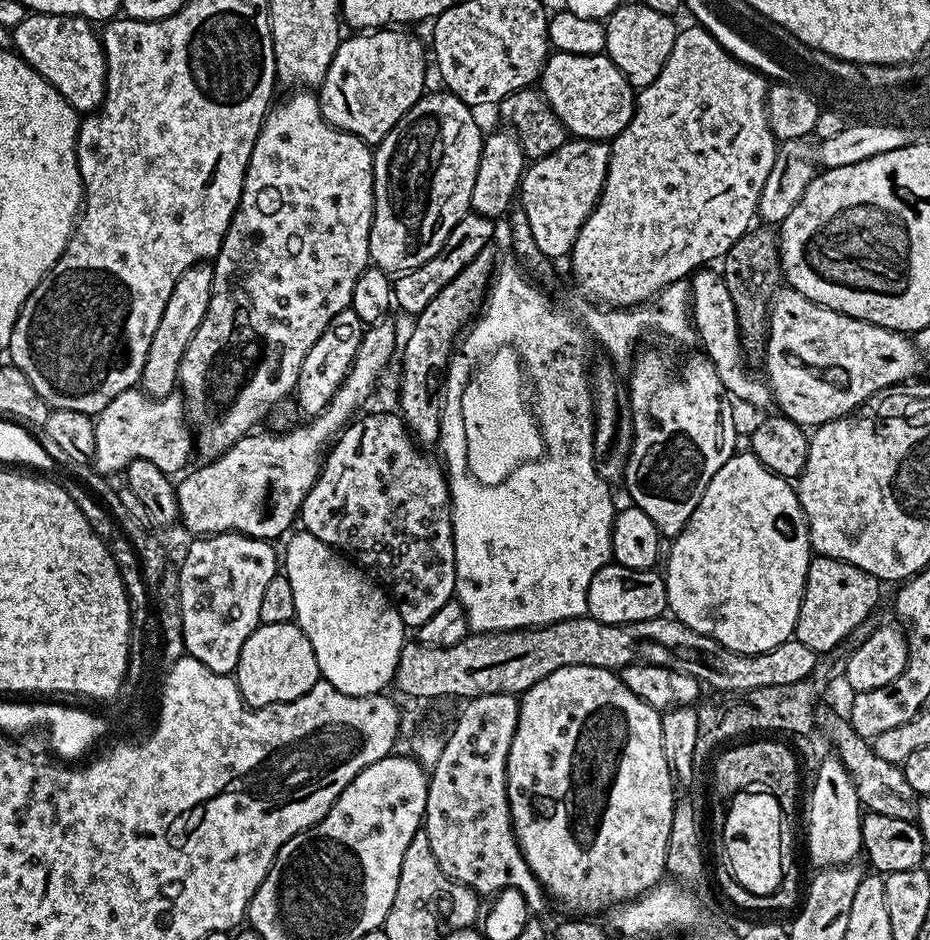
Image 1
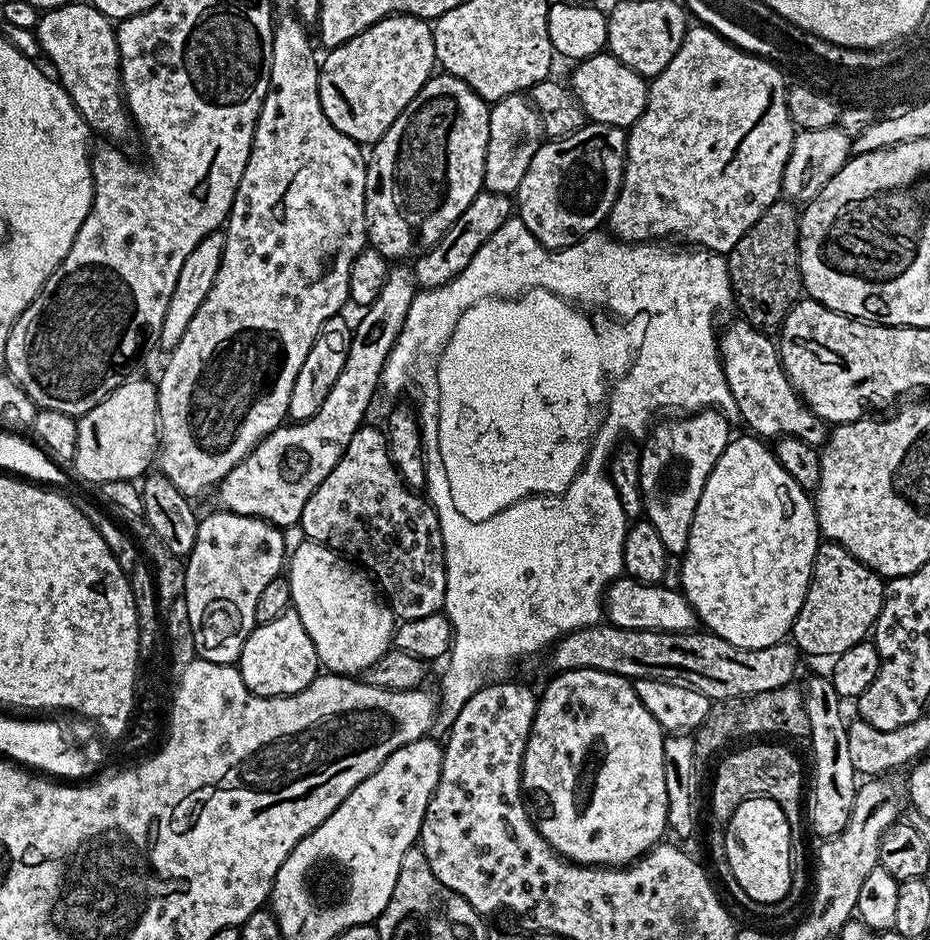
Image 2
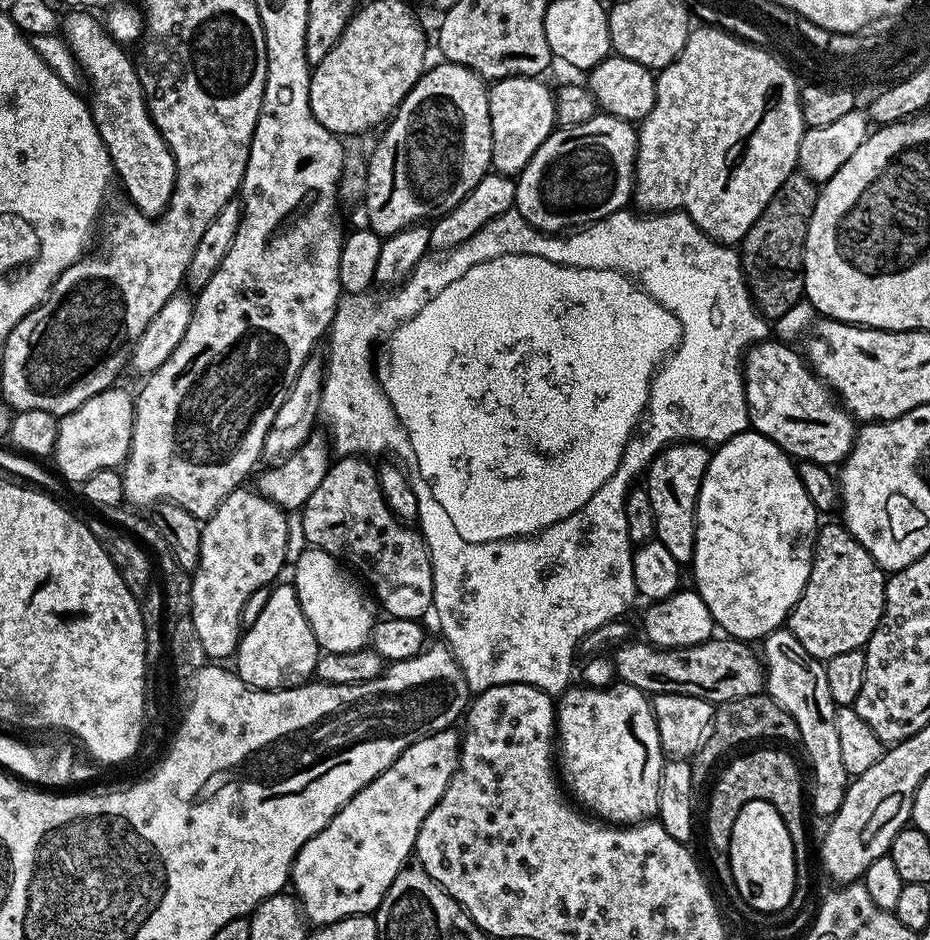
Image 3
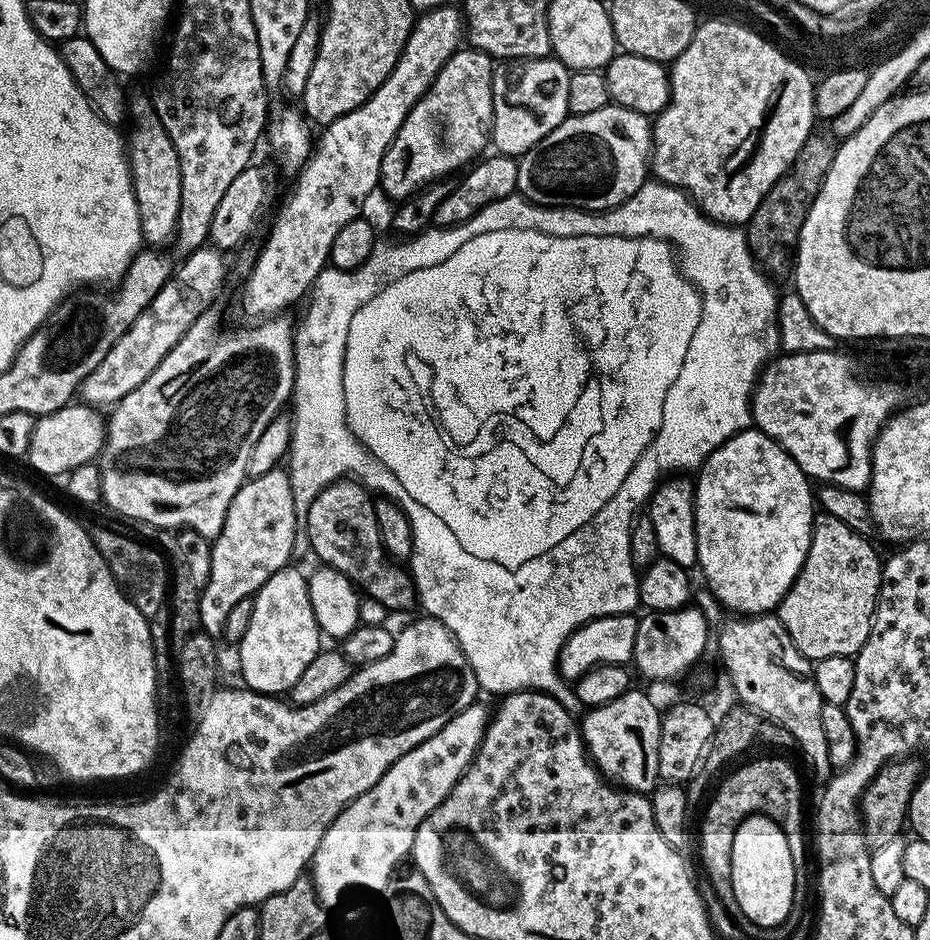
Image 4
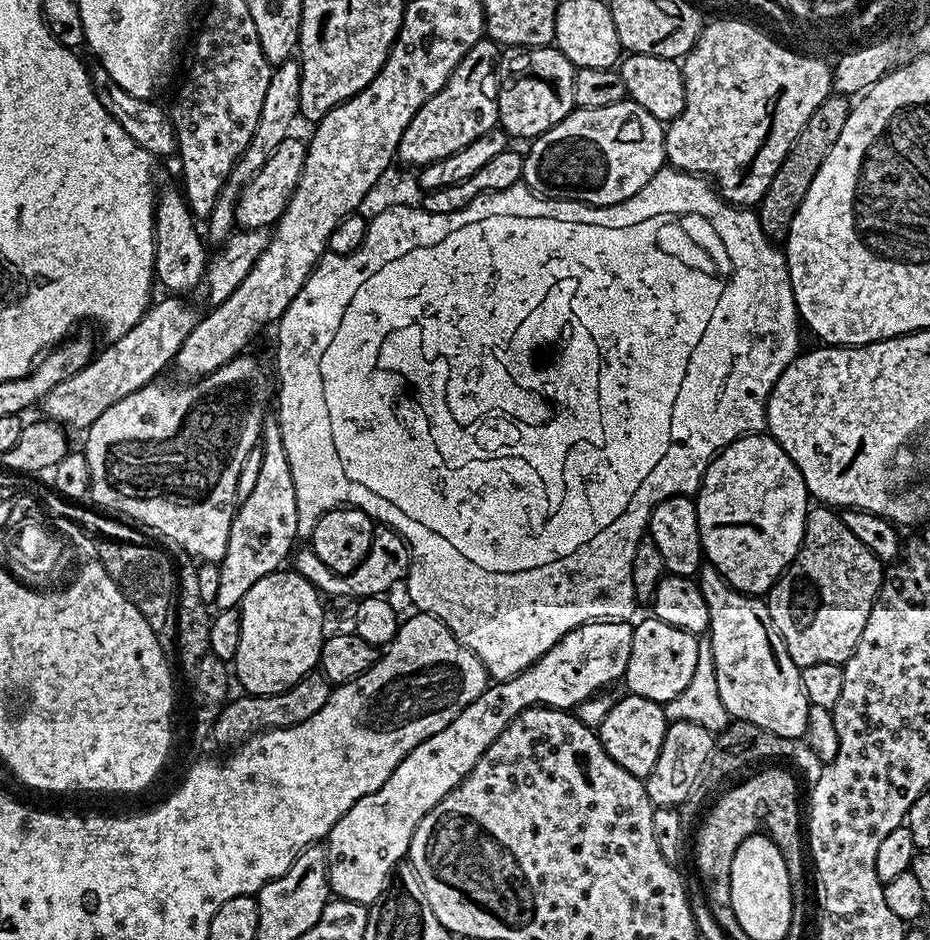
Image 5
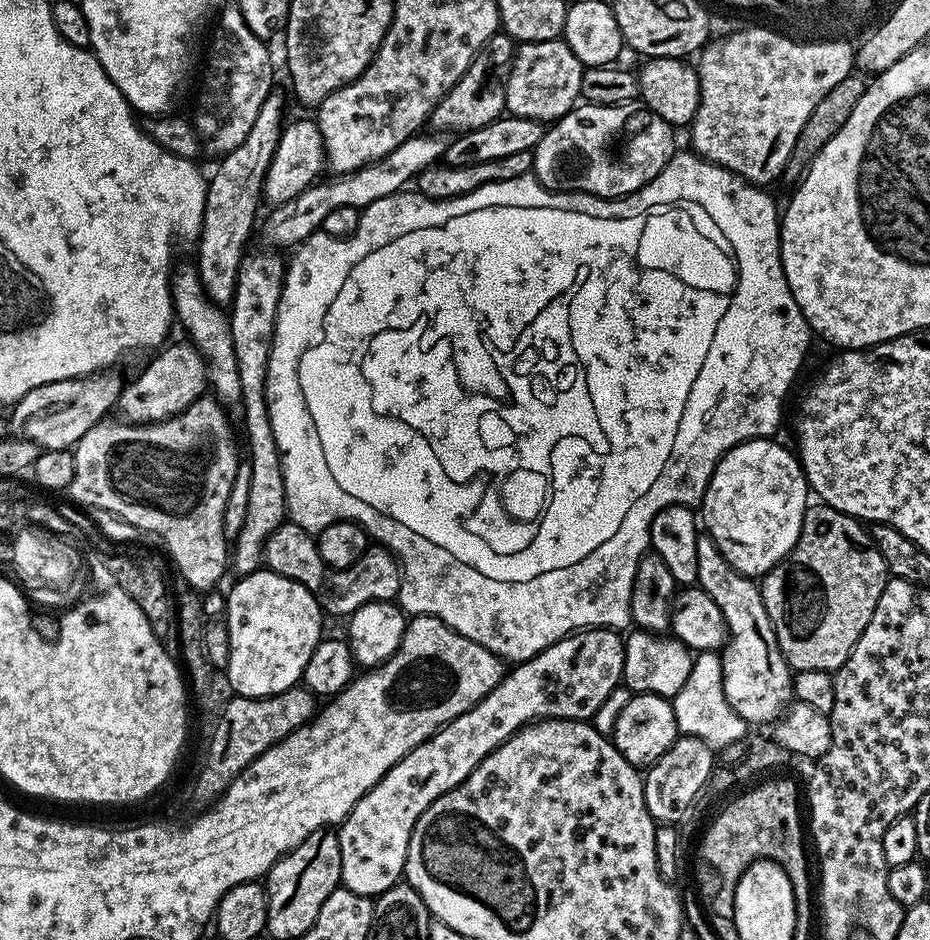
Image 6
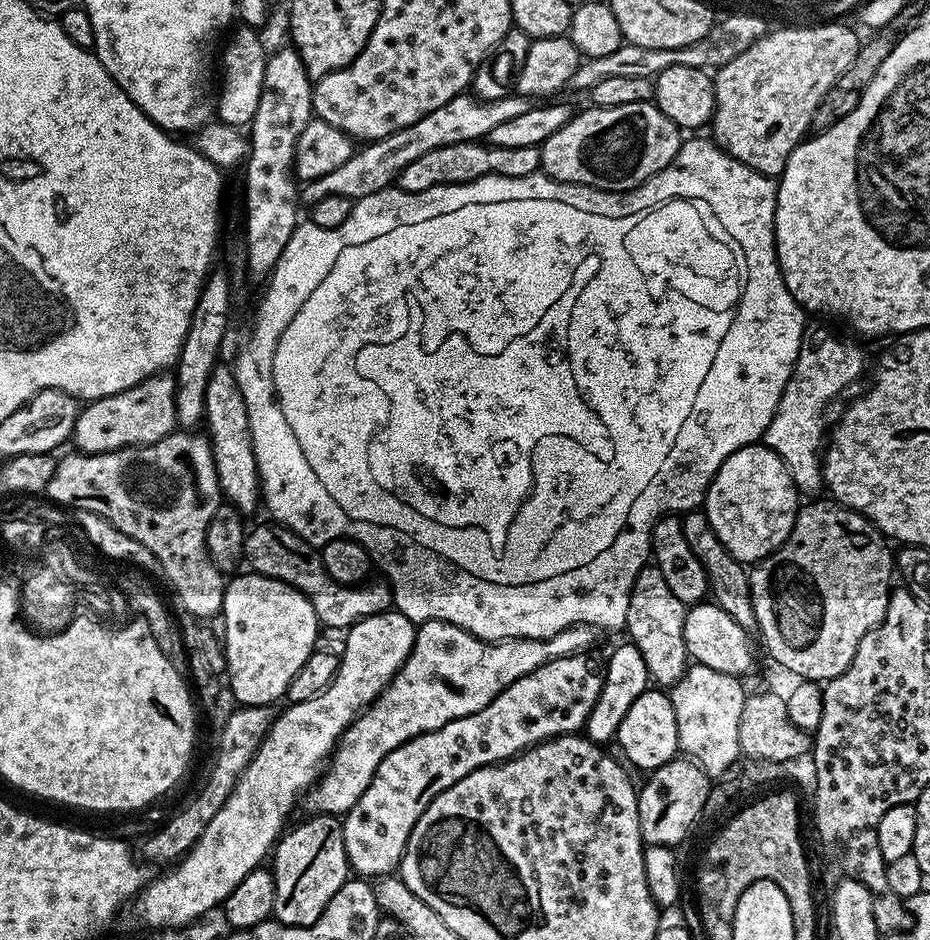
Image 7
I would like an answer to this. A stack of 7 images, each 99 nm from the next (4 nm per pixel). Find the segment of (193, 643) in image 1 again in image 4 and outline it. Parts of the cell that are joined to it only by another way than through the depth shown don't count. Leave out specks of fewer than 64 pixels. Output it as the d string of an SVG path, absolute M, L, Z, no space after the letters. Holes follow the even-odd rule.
M276 467L261 476L245 479L244 484L234 494L230 506L226 510L226 522L220 533L211 541L212 557L210 558L210 578L200 593L200 626L213 638L223 637L226 618L230 618L230 610L238 606L238 602L255 597L256 592L278 570L289 567L294 553L292 547L296 541L297 526L294 510L294 494L290 486L290 478L283 467Z

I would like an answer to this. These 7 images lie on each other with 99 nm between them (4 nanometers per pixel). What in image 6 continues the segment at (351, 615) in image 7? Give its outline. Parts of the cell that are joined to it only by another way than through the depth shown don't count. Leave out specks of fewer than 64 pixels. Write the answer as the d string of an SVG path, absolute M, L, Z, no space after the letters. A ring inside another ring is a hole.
M291 522L280 524L274 534L268 536L264 544L264 564L267 571L277 572L280 576L290 578L306 590L316 595L321 609L332 616L347 618L362 606L375 600L395 601L402 587L402 569L400 561L383 546L369 546L348 568L332 568L322 558L316 549L313 533L302 530L302 526Z

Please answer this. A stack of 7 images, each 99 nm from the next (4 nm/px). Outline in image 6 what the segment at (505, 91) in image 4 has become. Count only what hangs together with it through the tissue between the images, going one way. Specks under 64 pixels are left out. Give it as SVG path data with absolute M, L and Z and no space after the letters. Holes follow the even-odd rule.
M562 38L533 44L521 43L515 49L512 66L508 69L508 80L504 83L505 109L513 116L555 122L577 107L581 99L584 70L585 65L580 63L574 50L570 50Z

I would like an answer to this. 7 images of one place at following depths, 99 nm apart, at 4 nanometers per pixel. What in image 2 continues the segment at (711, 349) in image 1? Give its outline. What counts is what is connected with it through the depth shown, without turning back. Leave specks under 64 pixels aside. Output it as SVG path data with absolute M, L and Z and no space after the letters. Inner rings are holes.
M736 318L733 324L725 328L723 325L718 339L726 386L730 386L730 394L734 394L739 419L744 419L753 428L749 429L760 438L795 436L811 445L823 445L828 439L829 425L805 408L784 372L777 341L769 333L759 332L742 318Z

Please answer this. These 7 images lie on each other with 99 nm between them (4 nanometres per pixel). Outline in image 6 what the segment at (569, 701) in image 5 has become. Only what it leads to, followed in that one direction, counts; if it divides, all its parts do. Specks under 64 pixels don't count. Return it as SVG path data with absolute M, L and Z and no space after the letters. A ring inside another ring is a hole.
M593 626L587 630L577 630L564 637L563 640L554 642L546 650L536 653L536 655L517 663L516 668L507 673L504 679L500 681L498 686L494 686L494 690L490 690L490 694L486 694L478 703L470 710L466 710L458 718L454 718L449 724L439 728L426 742L422 742L418 746L414 746L410 750L410 754L406 754L396 765L377 782L371 790L362 797L359 802L350 810L350 814L338 828L340 837L340 853L342 854L342 866L340 867L340 884L343 887L354 890L354 894L362 894L369 898L381 896L386 890L390 890L396 884L401 883L404 876L404 863L408 857L408 847L410 846L410 834L414 830L414 826L418 822L418 818L422 818L422 814L428 807L434 803L442 794L446 794L451 788L456 788L474 769L476 769L489 754L495 750L499 744L506 742L524 725L533 723L537 720L582 720L585 722L591 721L595 717L596 712L602 706L602 702L606 702L606 698L610 698L610 694L617 691L621 687L624 679L624 642L625 637L619 631L603 626Z

